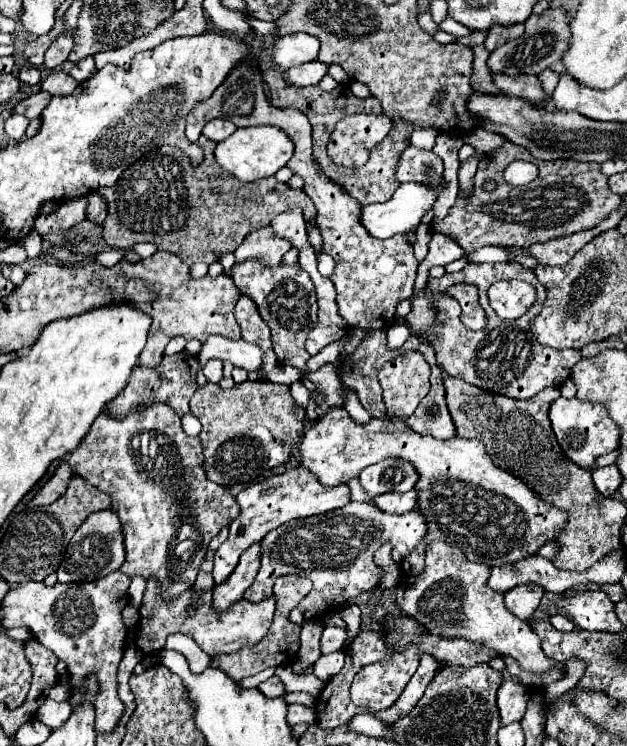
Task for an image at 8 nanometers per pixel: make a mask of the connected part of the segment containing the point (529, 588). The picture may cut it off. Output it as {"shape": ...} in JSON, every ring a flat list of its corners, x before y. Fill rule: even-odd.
{"shape":[[521,583,505,593,505,605,507,609,517,615,523,621,529,621,535,609,539,607,539,601,543,597,543,587,535,583]]}

